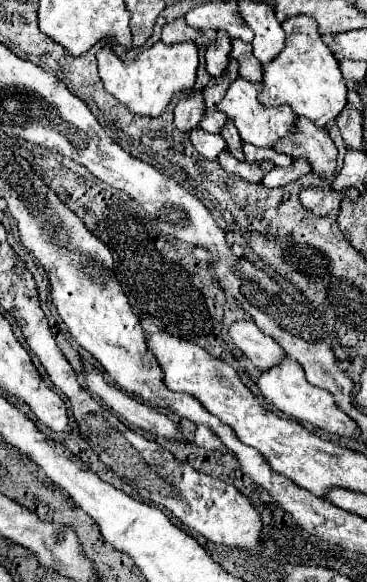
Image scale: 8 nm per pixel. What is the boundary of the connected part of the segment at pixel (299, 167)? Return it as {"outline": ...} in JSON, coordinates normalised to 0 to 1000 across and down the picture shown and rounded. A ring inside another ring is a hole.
{"outline":[[[807,271],[796,278],[796,285],[785,285],[785,289],[747,285],[736,296],[725,296],[714,306],[714,316],[730,323],[757,323],[757,320],[774,320],[785,313],[801,313],[807,306],[817,306],[823,299],[839,299],[845,292],[850,289],[839,285],[839,278],[828,278],[823,271]]]}

